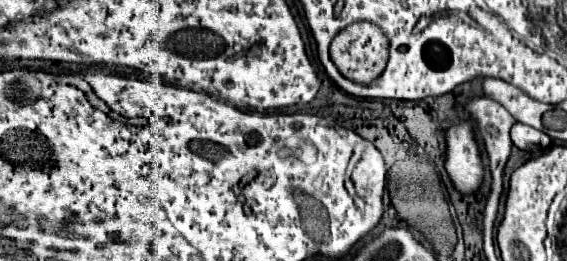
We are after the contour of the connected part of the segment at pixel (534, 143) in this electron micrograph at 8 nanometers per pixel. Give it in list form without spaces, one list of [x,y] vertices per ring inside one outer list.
[[[514,124],[510,130],[510,138],[514,142],[514,146],[518,146],[520,150],[530,150],[530,152],[538,152],[538,150],[546,150],[550,146],[550,136],[546,136],[544,132],[530,128],[526,124]]]

